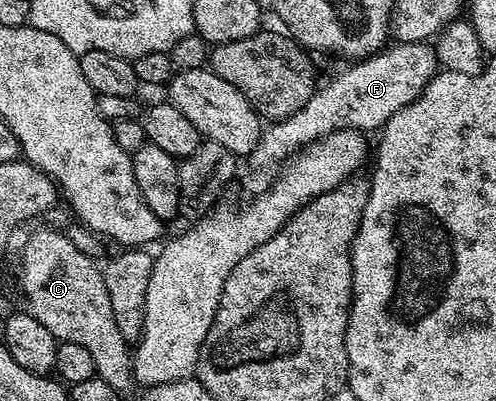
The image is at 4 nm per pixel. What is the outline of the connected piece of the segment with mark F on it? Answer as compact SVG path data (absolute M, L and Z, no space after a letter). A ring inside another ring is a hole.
M429 42L389 44L369 58L362 58L346 66L349 67L342 74L335 75L326 86L324 83L320 88L314 90L311 100L307 100L307 104L303 104L303 108L299 108L299 112L274 121L262 129L261 139L258 140L257 147L254 148L251 155L251 161L253 161L255 169L274 169L273 171L276 171L278 167L288 162L301 147L310 146L313 142L318 142L320 138L336 130L380 131L385 122L391 120L391 116L395 116L395 112L399 112L399 108L410 106L420 96L423 88L427 86L430 80L433 79L433 75L438 73L439 70L437 51Z

